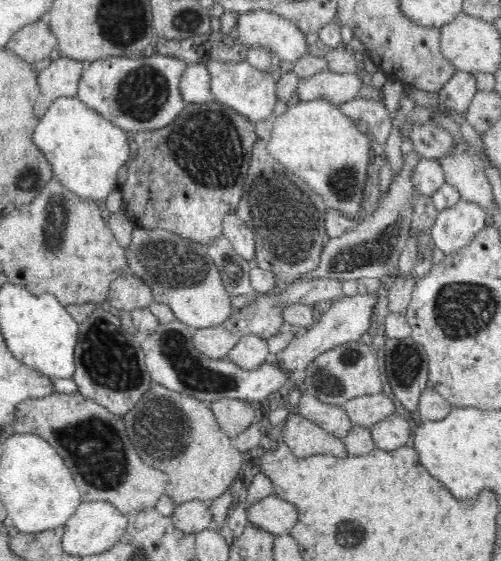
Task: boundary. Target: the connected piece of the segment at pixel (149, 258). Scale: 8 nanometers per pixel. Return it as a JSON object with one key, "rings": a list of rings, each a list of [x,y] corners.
{"rings":[[[136,225],[131,233],[131,245],[125,250],[128,259],[128,272],[148,283],[152,289],[152,298],[156,304],[168,305],[174,313],[174,319],[193,329],[205,329],[219,325],[233,314],[230,293],[224,287],[220,270],[209,258],[207,245],[183,238],[162,228],[140,228]]]}

